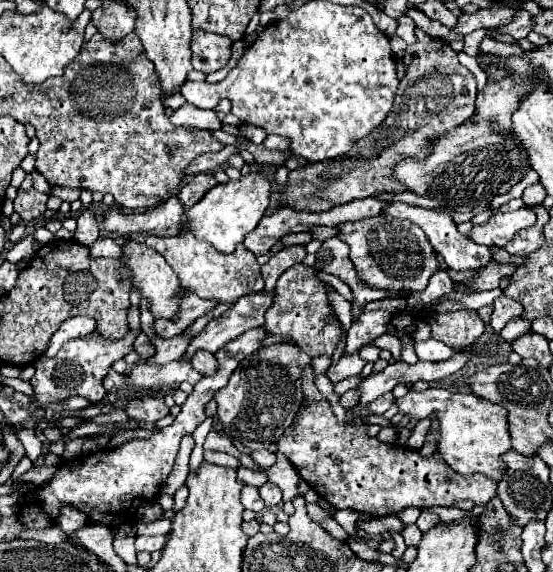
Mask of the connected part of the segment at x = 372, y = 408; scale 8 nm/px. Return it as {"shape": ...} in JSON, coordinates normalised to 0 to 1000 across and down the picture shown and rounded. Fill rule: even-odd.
{"shape":[[[700,685],[696,692],[685,692],[682,699],[675,699],[675,703],[667,703],[667,720],[675,724],[675,727],[689,727],[703,710],[711,706],[711,689],[707,685]]]}

